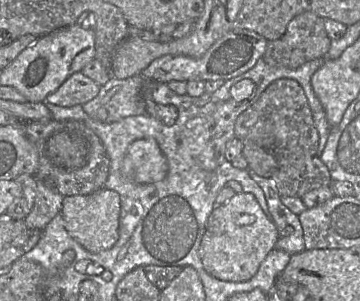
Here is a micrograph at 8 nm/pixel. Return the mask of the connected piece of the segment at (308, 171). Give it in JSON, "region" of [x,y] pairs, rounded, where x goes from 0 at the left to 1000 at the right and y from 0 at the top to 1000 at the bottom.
{"region":[[[778,259],[750,276],[708,342],[656,395],[653,455],[689,465],[756,508],[769,532],[769,561],[753,585],[781,654],[836,658],[847,641],[925,605],[908,551],[881,515],[886,442],[872,415],[864,362],[839,286],[817,262]]]}

